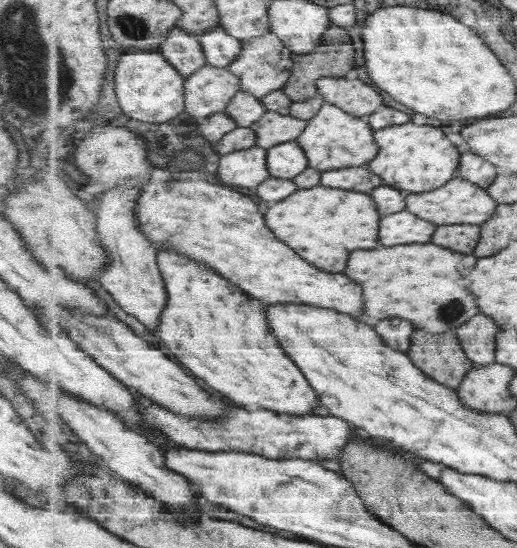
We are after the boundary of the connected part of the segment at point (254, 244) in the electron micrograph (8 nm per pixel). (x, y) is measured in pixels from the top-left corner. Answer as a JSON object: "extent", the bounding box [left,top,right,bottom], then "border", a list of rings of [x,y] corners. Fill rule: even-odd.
{"extent":[137,179,366,317],"border":[[[188,179],[176,183],[150,183],[145,185],[140,196],[137,217],[141,230],[152,240],[152,243],[162,249],[173,249],[188,255],[196,261],[208,263],[212,269],[220,271],[224,277],[230,277],[234,283],[242,283],[254,298],[262,299],[271,304],[308,304],[323,308],[330,308],[342,313],[352,313],[354,317],[362,317],[366,301],[364,301],[364,287],[342,273],[326,273],[316,265],[308,263],[300,257],[290,245],[280,241],[274,231],[266,225],[266,215],[260,209],[262,204],[256,203],[248,196],[246,190],[239,187],[219,185],[207,179]]]}

